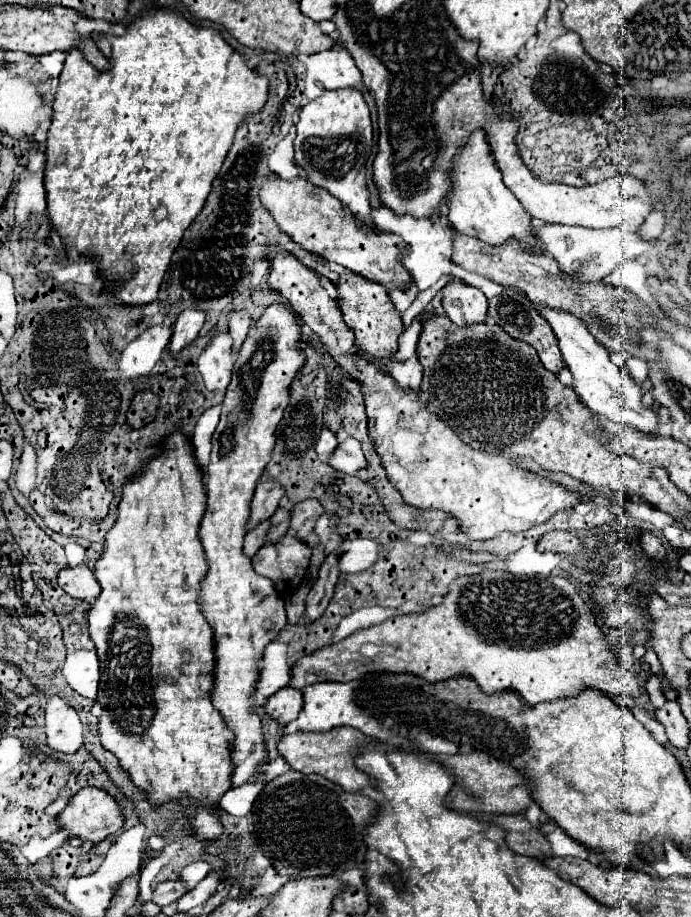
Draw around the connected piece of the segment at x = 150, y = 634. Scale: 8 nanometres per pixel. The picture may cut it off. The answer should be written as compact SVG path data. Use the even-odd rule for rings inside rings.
M177 431L171 437L167 437L165 453L161 453L151 463L147 463L147 467L145 467L145 471L141 475L133 477L131 481L127 481L123 485L123 497L121 497L121 503L119 503L119 517L117 517L115 525L109 529L109 533L107 533L105 551L103 551L101 559L95 565L95 577L97 577L97 581L99 581L103 591L97 597L95 605L89 609L87 621L89 621L89 637L95 643L95 649L97 649L99 661L101 661L101 681L99 681L99 693L97 693L97 701L103 707L103 715L99 719L101 745L119 759L119 765L129 773L129 777L137 785L137 789L147 795L147 801L153 807L161 807L163 803L169 803L169 801L179 801L181 807L183 807L185 817L191 823L191 831L193 831L195 839L199 839L199 841L215 841L215 839L221 837L223 825L215 817L213 811L215 811L219 799L231 789L231 775L233 775L231 753L233 753L235 733L225 725L221 713L211 703L213 675L215 675L213 673L215 671L215 637L213 637L213 629L211 629L209 621L201 613L199 599L197 599L199 597L199 585L205 579L207 569L209 569L203 545L201 545L199 535L197 535L201 517L205 513L205 507L207 507L207 497L205 497L205 491L203 491L203 471L197 467L197 463L193 459L191 443L187 441L187 437L181 431ZM185 651L191 653L191 659L187 663L183 661L183 653Z

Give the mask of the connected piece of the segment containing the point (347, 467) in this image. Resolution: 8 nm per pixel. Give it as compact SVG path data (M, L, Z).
M347 437L343 443L337 445L337 449L333 451L333 455L327 459L327 465L331 465L335 471L339 473L347 473L353 475L359 469L365 467L365 457L361 451L359 441L355 441L353 437Z

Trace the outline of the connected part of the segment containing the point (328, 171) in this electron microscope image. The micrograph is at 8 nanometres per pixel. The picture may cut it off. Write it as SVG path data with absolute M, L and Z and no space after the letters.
M345 87L337 91L323 91L299 111L295 163L305 171L307 181L343 201L343 205L347 205L355 217L363 221L371 221L373 211L365 183L365 163L371 153L371 141L371 115L359 89Z

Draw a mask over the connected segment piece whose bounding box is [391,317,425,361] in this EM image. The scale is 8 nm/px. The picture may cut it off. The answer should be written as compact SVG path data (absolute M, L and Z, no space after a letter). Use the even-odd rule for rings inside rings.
M423 317L413 319L413 323L403 331L403 335L399 337L399 351L391 357L391 361L405 361L411 355L415 355L417 341L419 341L419 335L421 335L421 329L423 329L423 321L425 321Z

